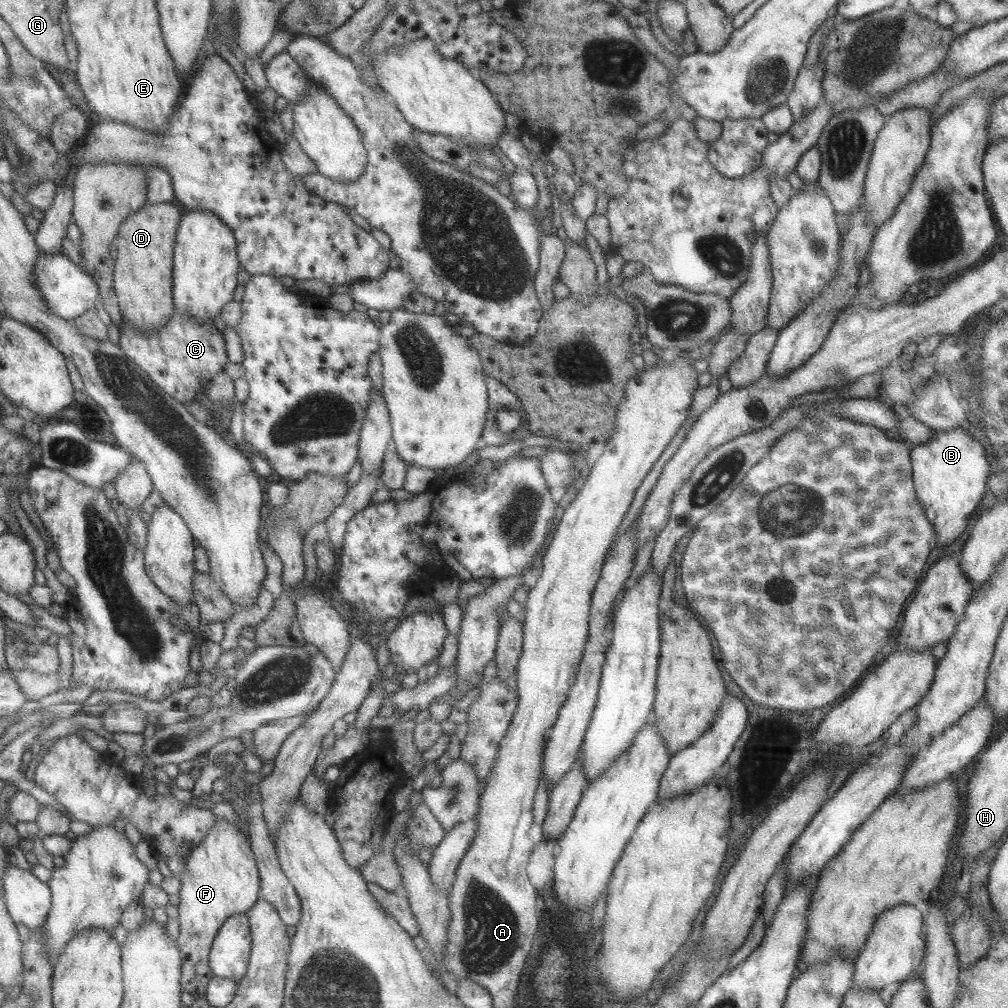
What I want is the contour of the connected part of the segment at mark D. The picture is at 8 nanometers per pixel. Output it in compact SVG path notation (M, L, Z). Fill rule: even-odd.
M175 202L145 204L128 216L115 235L116 252L112 274L113 292L116 294L122 322L140 332L155 332L175 313L172 299L173 243L182 217Z

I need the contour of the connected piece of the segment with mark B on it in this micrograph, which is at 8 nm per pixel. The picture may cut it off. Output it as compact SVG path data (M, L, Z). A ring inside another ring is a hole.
M956 428L949 432L934 431L934 435L923 444L911 445L910 463L912 468L913 489L915 496L921 503L923 514L932 526L935 544L933 546L947 546L951 544L967 526L973 511L985 494L985 482L989 474L990 466L987 463L985 451L979 442L973 439L966 429Z

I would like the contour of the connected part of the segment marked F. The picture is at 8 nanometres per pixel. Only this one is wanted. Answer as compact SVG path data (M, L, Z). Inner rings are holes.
M216 821L209 829L209 833L199 840L199 843L190 850L187 861L183 865L183 872L180 872L177 879L180 882L178 893L178 926L179 938L177 947L181 958L180 987L188 992L194 999L204 996L206 984L214 977L209 967L208 955L211 945L219 927L223 921L232 914L246 913L260 898L260 878L256 863L251 852L250 844L241 833L228 822Z

